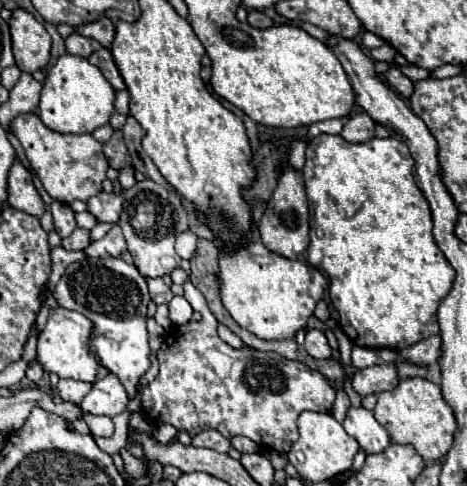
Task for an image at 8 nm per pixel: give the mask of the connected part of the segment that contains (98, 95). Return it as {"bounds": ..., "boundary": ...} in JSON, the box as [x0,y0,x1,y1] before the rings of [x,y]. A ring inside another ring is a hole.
{"bounds":[40,53,116,133],"boundary":[[[64,53],[44,81],[40,97],[40,119],[46,127],[58,133],[92,133],[110,121],[114,113],[114,95],[116,91],[96,65],[84,57]]]}

